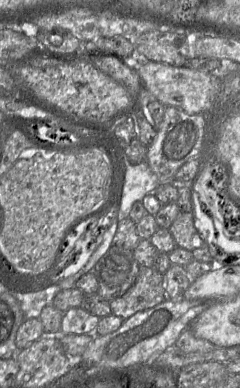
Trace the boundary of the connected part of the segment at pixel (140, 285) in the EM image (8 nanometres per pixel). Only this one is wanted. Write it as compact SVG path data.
M140 267L134 284L121 297L109 303L111 313L125 320L138 311L158 305L166 298L163 274L154 267Z

